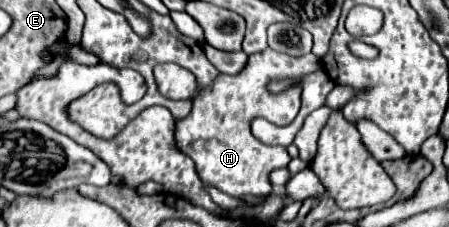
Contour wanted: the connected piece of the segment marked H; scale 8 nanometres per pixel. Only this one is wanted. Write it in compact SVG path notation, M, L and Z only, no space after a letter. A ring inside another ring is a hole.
M267 48L263 52L251 54L247 58L245 68L239 74L235 74L235 76L221 74L209 86L201 88L197 84L195 76L189 74L189 70L181 68L177 64L157 64L155 66L155 82L159 86L159 92L167 98L191 98L191 102L193 102L193 108L191 108L189 116L175 122L175 148L179 152L187 154L195 162L197 174L205 184L215 186L217 190L221 190L229 196L235 196L235 198L241 198L245 194L269 196L271 190L273 190L273 186L269 182L269 172L275 170L275 168L287 166L291 156L287 154L287 148L283 148L283 146L267 146L267 144L259 142L251 134L251 122L255 118L265 118L269 122L281 124L281 126L291 124L293 118L299 112L299 106L301 106L301 86L299 86L299 82L289 86L289 90L283 90L283 92L277 92L277 94L269 92L267 86L273 80L301 80L303 76L307 76L313 70L319 70L319 68L323 68L323 62L315 54L305 54L305 56L295 58L295 56L287 56L287 54L281 54L281 52L275 52L275 50Z

